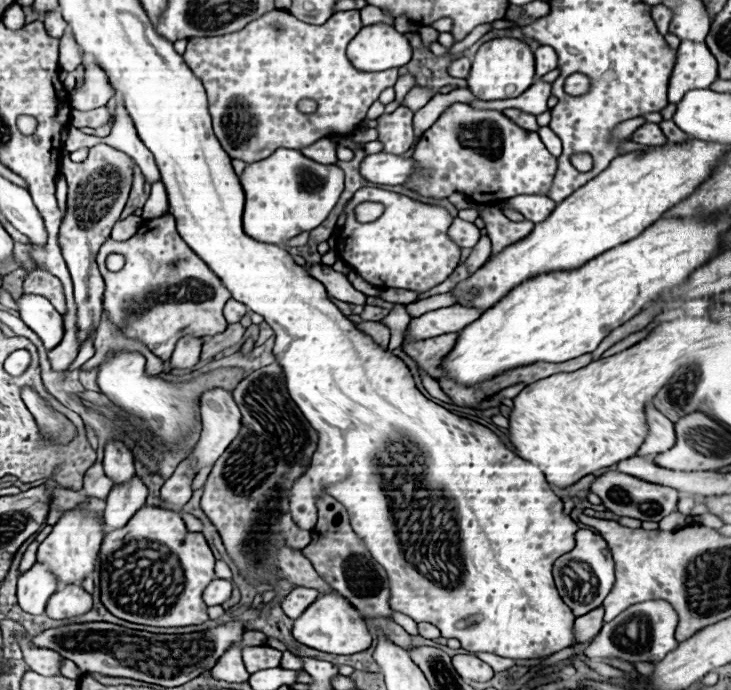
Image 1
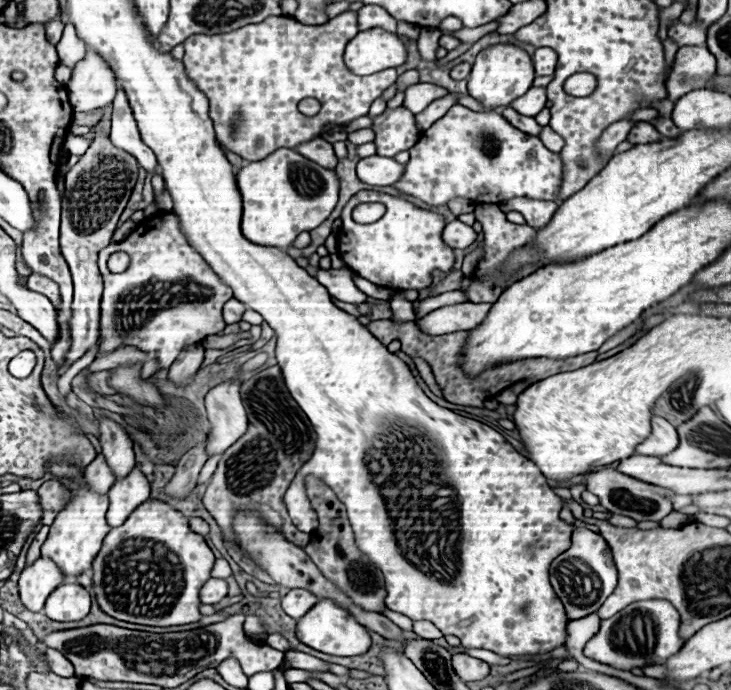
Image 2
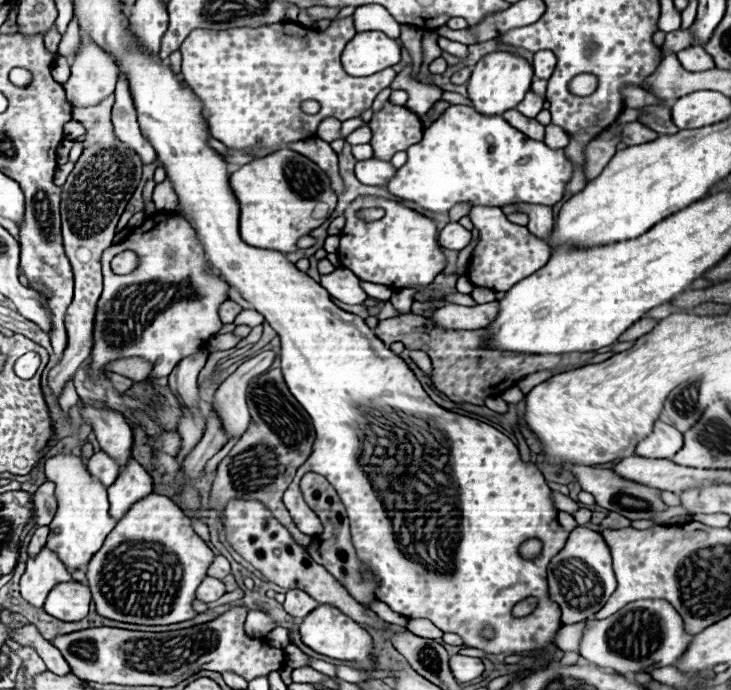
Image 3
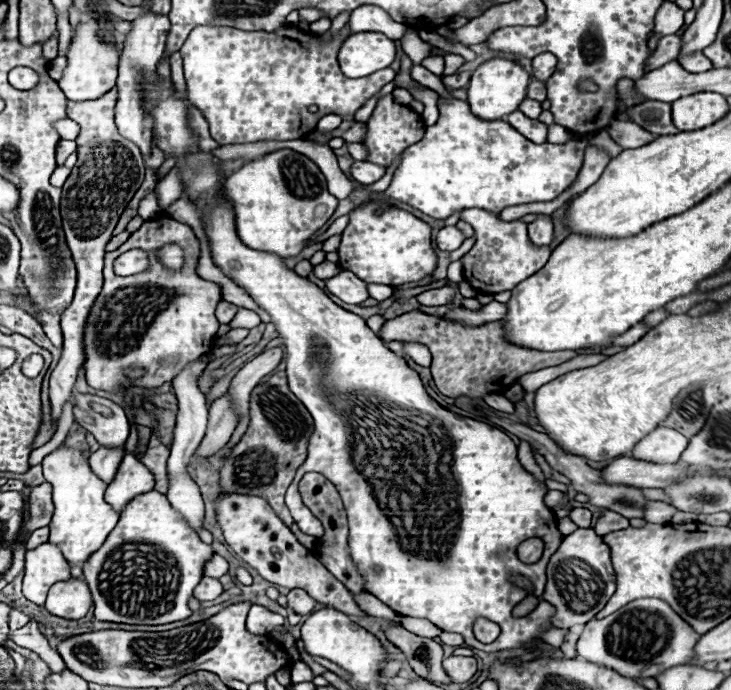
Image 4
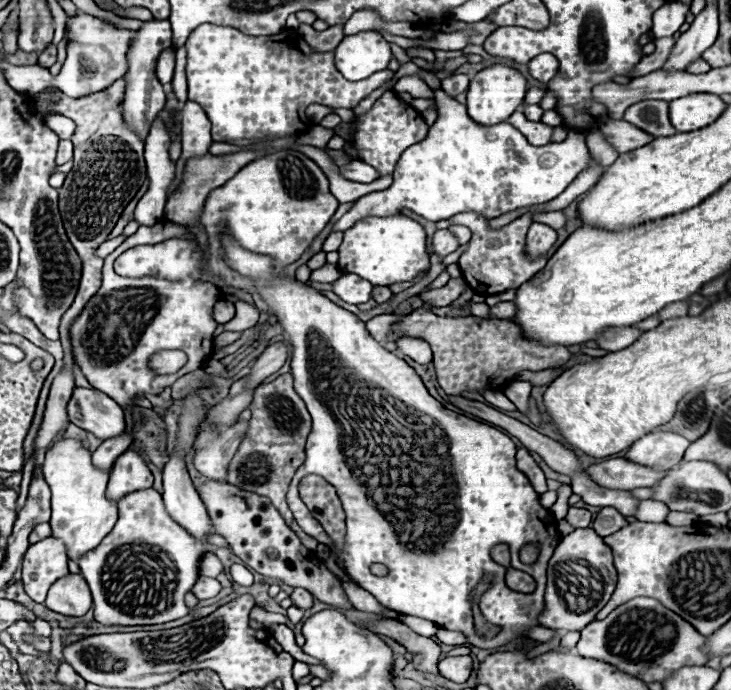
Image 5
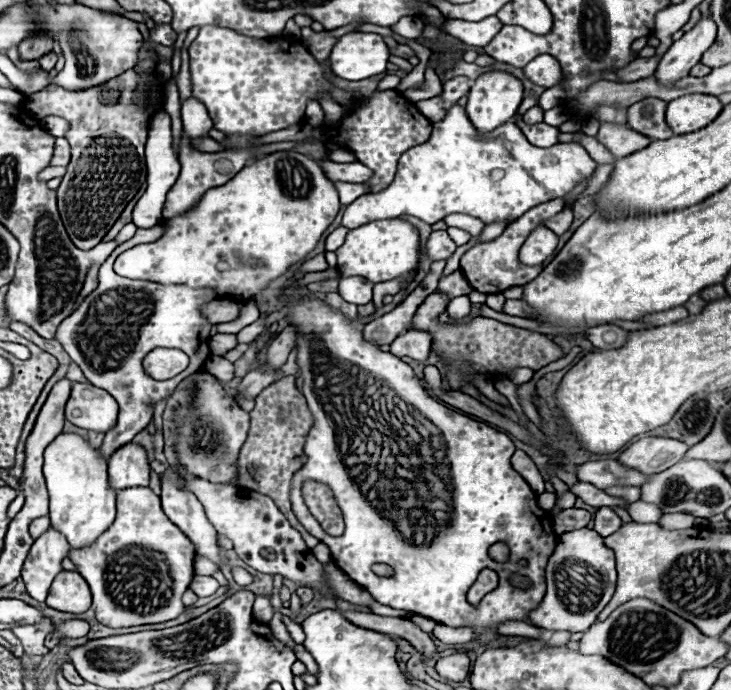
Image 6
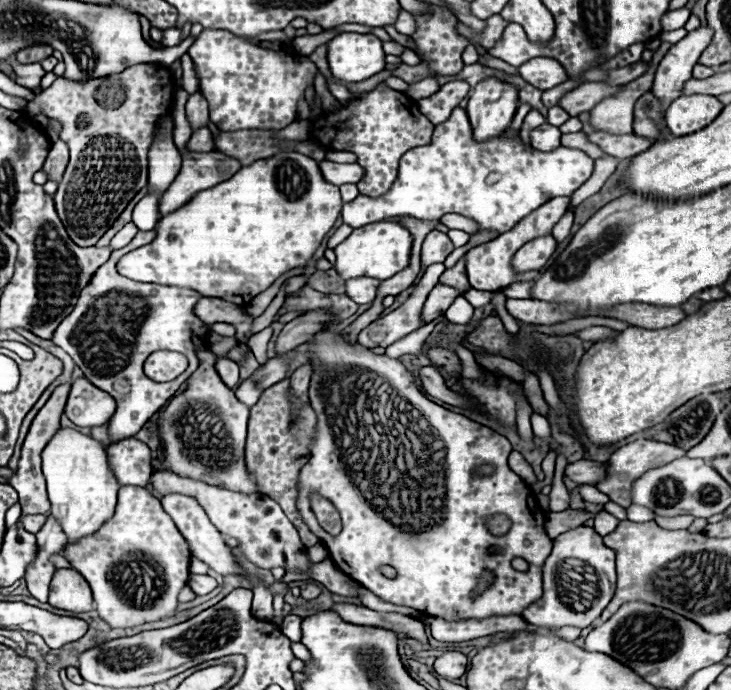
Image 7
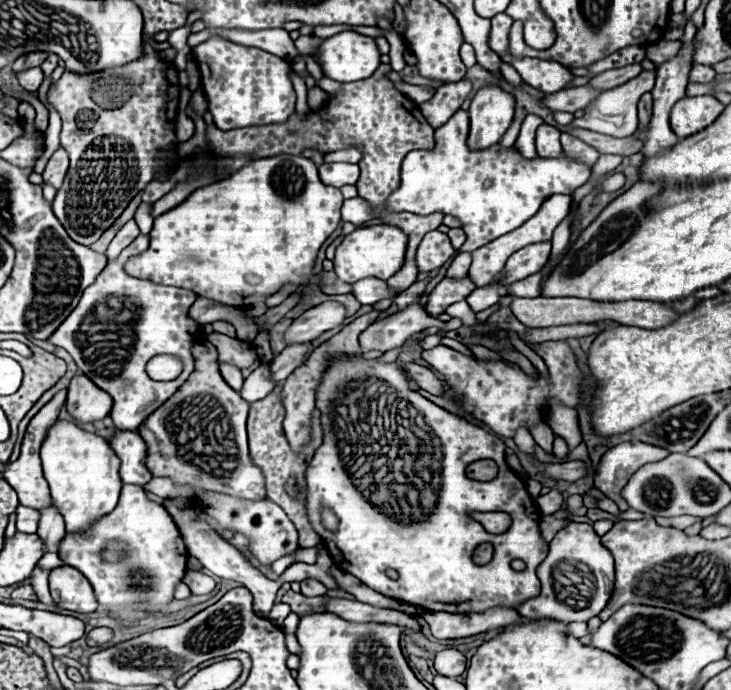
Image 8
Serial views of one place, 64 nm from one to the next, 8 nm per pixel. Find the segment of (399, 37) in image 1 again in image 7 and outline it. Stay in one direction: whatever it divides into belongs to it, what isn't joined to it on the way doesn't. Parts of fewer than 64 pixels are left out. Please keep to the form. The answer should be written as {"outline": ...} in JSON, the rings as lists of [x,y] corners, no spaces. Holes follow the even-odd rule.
{"outline":[[[342,32],[328,42],[328,66],[344,82],[360,82],[384,70],[382,40],[374,34]]]}

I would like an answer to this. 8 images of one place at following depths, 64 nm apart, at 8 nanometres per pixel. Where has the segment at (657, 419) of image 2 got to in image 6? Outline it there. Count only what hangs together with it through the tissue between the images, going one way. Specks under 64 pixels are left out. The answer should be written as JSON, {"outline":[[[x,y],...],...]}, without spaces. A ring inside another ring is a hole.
{"outline":[[[646,436],[638,442],[630,444],[622,454],[620,462],[628,468],[638,468],[646,474],[662,472],[664,468],[670,468],[672,464],[680,462],[686,454],[688,446],[682,440],[676,438],[664,438],[664,436]]]}

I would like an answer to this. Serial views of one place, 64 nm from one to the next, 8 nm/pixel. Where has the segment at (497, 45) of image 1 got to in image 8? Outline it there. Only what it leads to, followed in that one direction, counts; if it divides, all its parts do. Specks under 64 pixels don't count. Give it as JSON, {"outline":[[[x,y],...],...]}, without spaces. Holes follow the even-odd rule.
{"outline":[[[484,86],[470,102],[468,146],[482,150],[498,144],[514,118],[514,96],[498,86]]]}

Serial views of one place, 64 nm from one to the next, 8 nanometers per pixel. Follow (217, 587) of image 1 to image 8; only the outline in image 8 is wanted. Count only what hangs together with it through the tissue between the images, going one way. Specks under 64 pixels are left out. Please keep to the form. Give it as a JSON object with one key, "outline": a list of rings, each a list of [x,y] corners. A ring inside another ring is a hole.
{"outline":[[[192,570],[186,572],[186,576],[184,576],[182,582],[190,586],[190,590],[192,590],[194,596],[208,594],[208,592],[212,592],[212,590],[216,588],[216,582],[214,582],[210,576],[206,576],[206,574],[202,574],[202,572],[192,572]]]}

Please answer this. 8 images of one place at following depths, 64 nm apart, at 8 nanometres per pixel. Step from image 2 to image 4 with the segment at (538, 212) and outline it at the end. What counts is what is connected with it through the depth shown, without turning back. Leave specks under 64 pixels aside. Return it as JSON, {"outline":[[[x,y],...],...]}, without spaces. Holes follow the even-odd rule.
{"outline":[[[538,214],[538,218],[528,224],[528,236],[536,246],[548,246],[552,242],[552,236],[554,236],[550,216]]]}

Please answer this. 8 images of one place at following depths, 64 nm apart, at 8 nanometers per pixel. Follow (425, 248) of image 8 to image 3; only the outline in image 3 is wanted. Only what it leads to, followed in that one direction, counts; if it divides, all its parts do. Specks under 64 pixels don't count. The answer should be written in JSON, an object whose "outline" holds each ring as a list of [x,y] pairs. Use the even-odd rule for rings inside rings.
{"outline":[[[450,222],[440,230],[440,246],[448,248],[448,250],[462,250],[464,246],[470,244],[472,240],[472,232],[466,230],[464,226],[460,226],[458,222]]]}

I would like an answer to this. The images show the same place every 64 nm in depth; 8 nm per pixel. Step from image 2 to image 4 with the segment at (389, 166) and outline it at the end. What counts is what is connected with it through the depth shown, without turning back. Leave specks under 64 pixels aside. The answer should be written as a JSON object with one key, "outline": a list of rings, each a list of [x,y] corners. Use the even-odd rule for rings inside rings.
{"outline":[[[358,160],[352,164],[350,168],[352,172],[352,178],[364,186],[370,186],[374,182],[378,182],[384,174],[386,174],[386,168],[380,166],[380,164],[372,164],[372,162],[366,162],[366,160]]]}

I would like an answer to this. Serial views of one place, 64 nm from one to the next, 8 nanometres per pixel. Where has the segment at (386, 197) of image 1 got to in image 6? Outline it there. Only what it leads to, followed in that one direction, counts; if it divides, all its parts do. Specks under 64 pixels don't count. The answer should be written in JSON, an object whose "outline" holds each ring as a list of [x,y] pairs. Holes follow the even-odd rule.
{"outline":[[[390,218],[390,220],[374,220],[354,228],[346,234],[346,242],[336,250],[338,254],[338,272],[340,276],[362,276],[374,284],[388,282],[408,272],[414,272],[420,266],[422,248],[420,248],[420,232],[406,220]]]}

